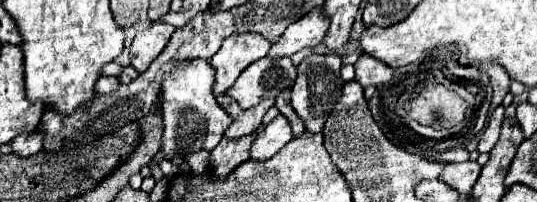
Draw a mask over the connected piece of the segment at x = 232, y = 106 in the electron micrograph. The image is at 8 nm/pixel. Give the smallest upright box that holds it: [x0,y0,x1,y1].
[217,94,275,138]

